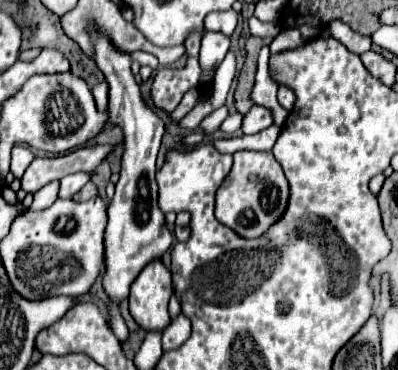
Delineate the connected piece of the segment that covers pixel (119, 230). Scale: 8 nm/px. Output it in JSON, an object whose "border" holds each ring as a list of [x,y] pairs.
{"border":[[[90,20],[86,24],[86,32],[90,36],[94,48],[94,60],[98,68],[104,72],[108,82],[108,114],[110,122],[122,128],[124,134],[124,154],[122,154],[122,170],[120,180],[116,182],[116,194],[108,206],[108,226],[104,234],[104,264],[106,272],[102,276],[104,292],[110,298],[108,316],[110,328],[114,330],[120,342],[128,340],[128,326],[120,314],[120,302],[128,298],[130,284],[140,274],[140,270],[154,258],[160,258],[172,246],[172,234],[166,228],[164,214],[158,208],[158,186],[154,180],[156,172],[156,154],[160,148],[160,140],[164,134],[164,122],[144,104],[140,96],[140,88],[130,72],[132,54],[120,52],[112,44],[112,40],[100,30],[100,26]]]}

